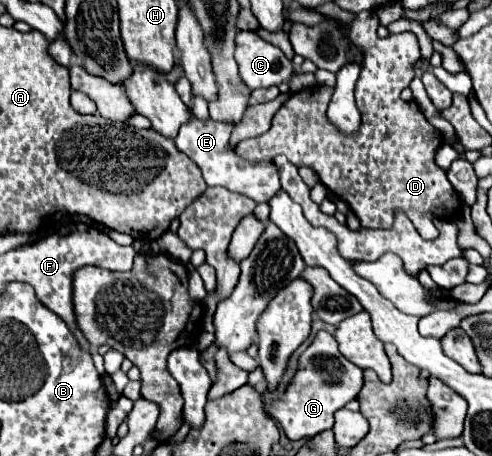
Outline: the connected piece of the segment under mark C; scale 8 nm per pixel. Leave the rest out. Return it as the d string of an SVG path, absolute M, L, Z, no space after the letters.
M238 31L236 35L236 61L240 79L250 89L272 87L288 81L294 73L292 63L272 43L264 41L252 31Z

